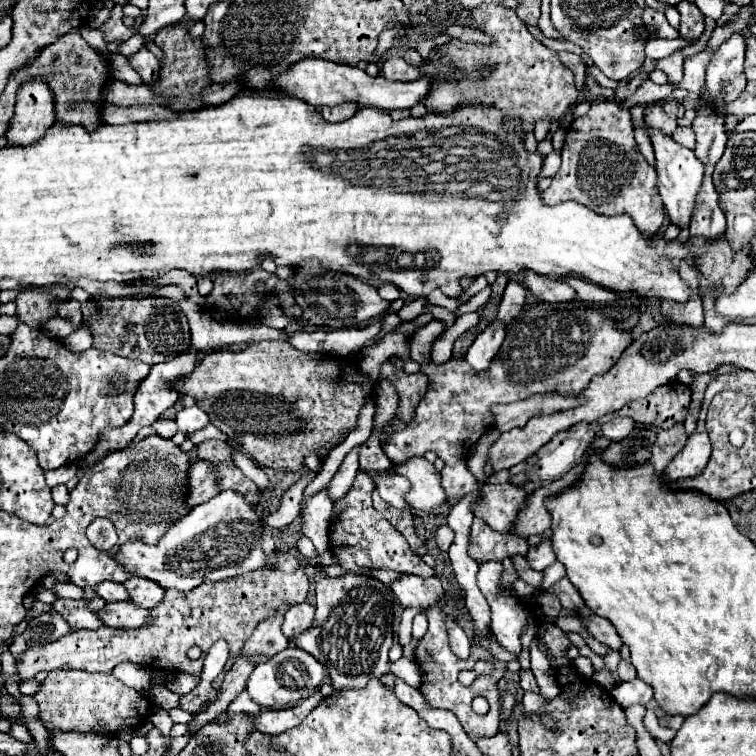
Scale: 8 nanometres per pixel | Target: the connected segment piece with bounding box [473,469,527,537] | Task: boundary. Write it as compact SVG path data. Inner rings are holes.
M501 469L495 471L483 485L479 501L473 505L475 517L481 517L491 529L495 529L501 535L513 535L515 533L515 521L519 515L519 509L527 497L525 491L513 487L507 483L509 471Z

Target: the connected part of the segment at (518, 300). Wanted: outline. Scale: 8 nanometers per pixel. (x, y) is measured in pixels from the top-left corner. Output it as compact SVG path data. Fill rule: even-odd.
M509 281L505 293L503 293L503 299L501 299L501 305L499 305L499 313L497 313L497 319L503 321L505 325L511 323L519 311L523 309L525 305L525 289L521 283L517 281Z

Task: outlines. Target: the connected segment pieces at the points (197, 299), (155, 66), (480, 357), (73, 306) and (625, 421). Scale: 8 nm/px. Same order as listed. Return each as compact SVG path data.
M174 269L163 274L154 274L151 277L147 277L149 281L155 281L159 287L165 287L165 285L175 285L179 287L185 297L193 303L203 303L203 297L199 295L197 291L197 279L184 269Z
M143 47L137 53L129 55L129 63L141 75L143 83L157 83L159 71L161 71L161 63L149 49Z
M493 321L483 333L477 335L477 339L473 341L473 345L465 355L465 361L471 365L475 373L481 373L491 365L491 361L495 359L495 355L503 345L503 339L505 339L505 325L499 321Z
M75 299L63 301L57 311L59 311L59 317L71 319L75 325L81 325L81 309L79 309L79 303Z
M615 417L615 419L607 421L607 423L603 423L601 431L603 431L603 437L607 437L613 443L617 443L623 437L627 437L633 427L635 427L635 423L631 421L631 417Z

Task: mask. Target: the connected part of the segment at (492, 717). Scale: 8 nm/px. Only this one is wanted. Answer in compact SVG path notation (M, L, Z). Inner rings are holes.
M433 607L427 611L427 619L429 619L429 629L425 633L425 637L419 641L419 647L417 647L417 665L423 673L423 683L421 683L421 691L423 695L427 697L427 703L431 707L439 707L439 709L447 709L447 711L453 711L459 719L459 723L463 725L463 729L467 731L467 735L471 739L477 739L477 737L491 737L499 731L499 689L497 689L497 681L503 677L505 673L505 663L497 661L493 655L489 655L483 647L479 647L479 643L473 645L473 651L471 651L471 657L469 661L461 661L457 659L451 649L449 649L449 643L447 643L447 631L445 631L445 625L443 625L443 611L439 607ZM479 659L485 659L485 661L491 661L495 665L493 673L489 675L481 675L473 681L473 685L465 687L457 681L457 673L461 669L465 669L465 663L467 667L473 667ZM475 697L485 697L491 705L489 713L487 715L477 715L471 711L471 701Z

